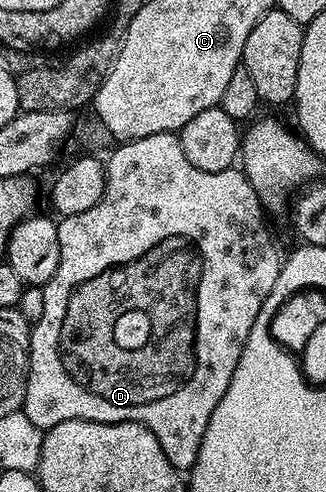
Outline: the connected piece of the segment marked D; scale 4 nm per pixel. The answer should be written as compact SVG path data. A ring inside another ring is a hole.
M175 132L126 140L116 147L109 160L104 161L105 193L101 201L91 206L91 210L83 210L83 214L60 217L57 225L59 270L55 270L55 274L43 285L43 315L32 325L29 334L29 377L25 383L23 410L27 418L43 430L69 419L95 423L143 423L159 440L167 461L177 469L189 470L197 461L207 422L211 422L211 414L215 414L219 398L223 398L223 394L227 394L227 386L231 386L231 374L235 374L239 354L243 354L243 346L247 346L247 334L251 334L251 326L255 326L255 318L259 318L259 310L263 310L263 302L267 302L267 294L271 294L271 286L275 286L275 278L279 278L283 256L277 253L265 229L266 213L244 171L232 167L208 172L191 166L191 162L187 162L187 154L183 154L181 137Z

